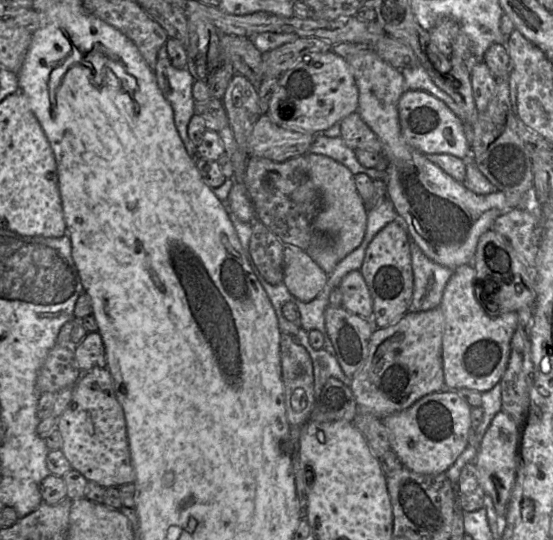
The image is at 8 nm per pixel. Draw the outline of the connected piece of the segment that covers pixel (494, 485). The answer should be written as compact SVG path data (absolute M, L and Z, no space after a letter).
M503 411L492 419L475 458L478 481L485 492L490 495L498 516L505 515L506 507L515 483L518 465L520 427Z

